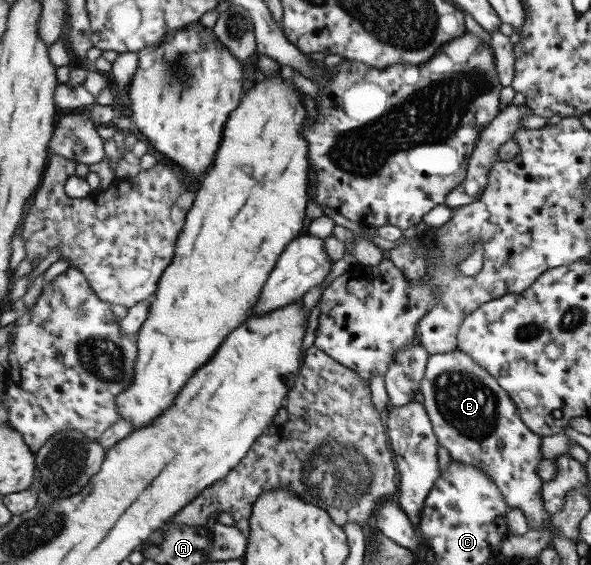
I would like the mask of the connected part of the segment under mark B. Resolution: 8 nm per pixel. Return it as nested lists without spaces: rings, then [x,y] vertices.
[[[455,347],[450,352],[431,355],[420,392],[424,396],[423,403],[433,422],[438,442],[446,448],[449,456],[455,461],[484,471],[502,493],[507,508],[518,508],[522,511],[529,529],[551,528],[550,514],[543,509],[540,496],[543,481],[537,473],[537,464],[544,459],[541,455],[540,436],[528,430],[518,419],[514,403],[498,386],[496,379],[482,370],[468,354]]]

